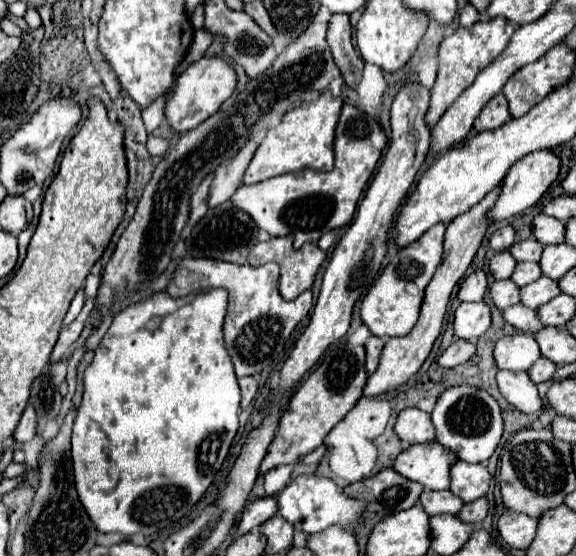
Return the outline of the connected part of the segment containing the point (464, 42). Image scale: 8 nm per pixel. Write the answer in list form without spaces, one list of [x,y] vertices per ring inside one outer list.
[[[488,18],[478,24],[472,24],[470,28],[456,28],[450,32],[438,50],[438,76],[432,86],[430,96],[430,108],[426,114],[428,128],[434,128],[434,124],[440,120],[440,116],[448,110],[448,106],[474,82],[480,70],[484,70],[496,56],[504,52],[508,46],[508,34],[506,34],[506,18]]]

